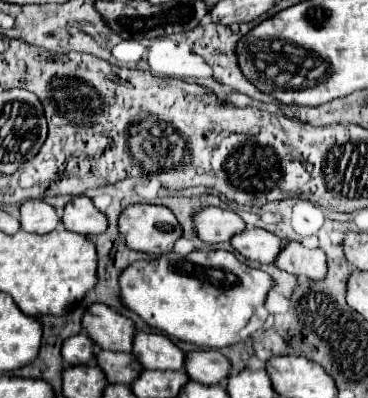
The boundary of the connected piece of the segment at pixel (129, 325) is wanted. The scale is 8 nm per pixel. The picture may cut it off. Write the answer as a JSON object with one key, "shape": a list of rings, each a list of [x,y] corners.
{"shape":[[[92,303],[84,317],[82,327],[94,339],[100,349],[106,351],[132,351],[132,337],[134,337],[134,323],[116,311],[110,311],[104,303]]]}

